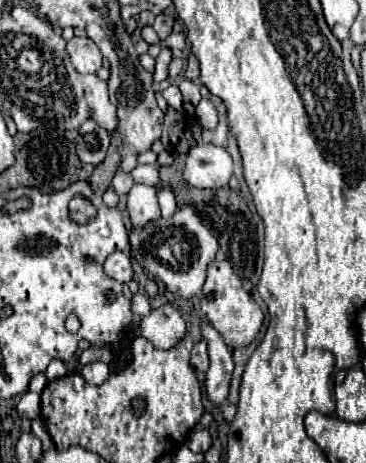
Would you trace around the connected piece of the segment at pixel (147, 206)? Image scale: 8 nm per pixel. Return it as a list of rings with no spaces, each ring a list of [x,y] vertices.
[[[135,184],[127,196],[127,212],[133,228],[137,230],[145,228],[151,220],[157,220],[161,216],[157,204],[157,188]]]

